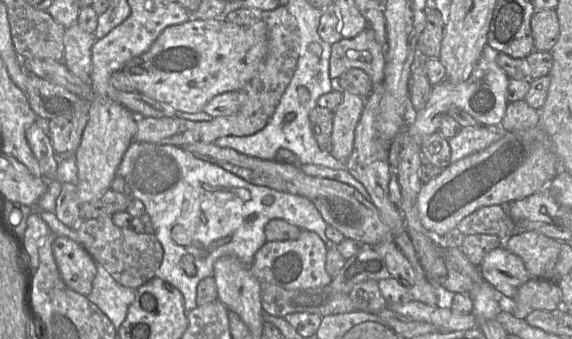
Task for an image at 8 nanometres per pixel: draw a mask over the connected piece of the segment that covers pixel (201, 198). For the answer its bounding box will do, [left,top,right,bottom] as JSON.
[117,140,333,312]

